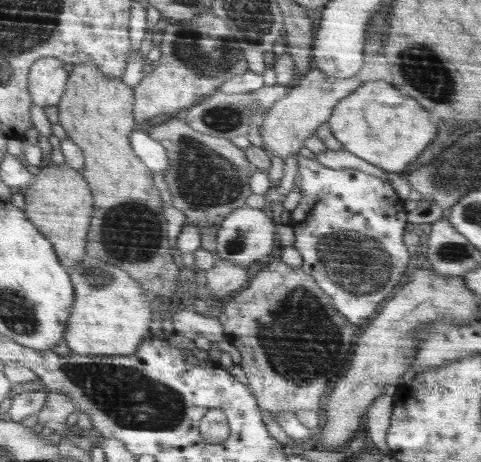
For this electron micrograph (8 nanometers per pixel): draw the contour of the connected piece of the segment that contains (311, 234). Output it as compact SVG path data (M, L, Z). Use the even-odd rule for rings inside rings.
M297 153L297 175L295 175L293 187L298 187L302 193L302 197L297 204L296 208L291 211L291 219L289 219L289 226L291 227L292 234L295 236L295 244L293 247L299 250L301 257L303 258L303 263L301 263L301 269L311 275L316 283L325 291L327 295L331 297L332 303L335 305L337 312L344 315L347 319L353 319L353 324L363 325L363 321L367 321L377 305L381 301L387 301L393 296L393 287L399 285L403 273L407 271L407 265L409 265L409 251L405 247L405 243L401 241L403 237L403 229L407 225L407 217L405 217L405 209L403 209L403 201L395 195L395 191L391 189L389 181L381 179L381 177L375 177L373 175L367 175L363 171L353 168L343 168L343 169L329 169L324 165L321 165L315 158L307 158L301 153Z

